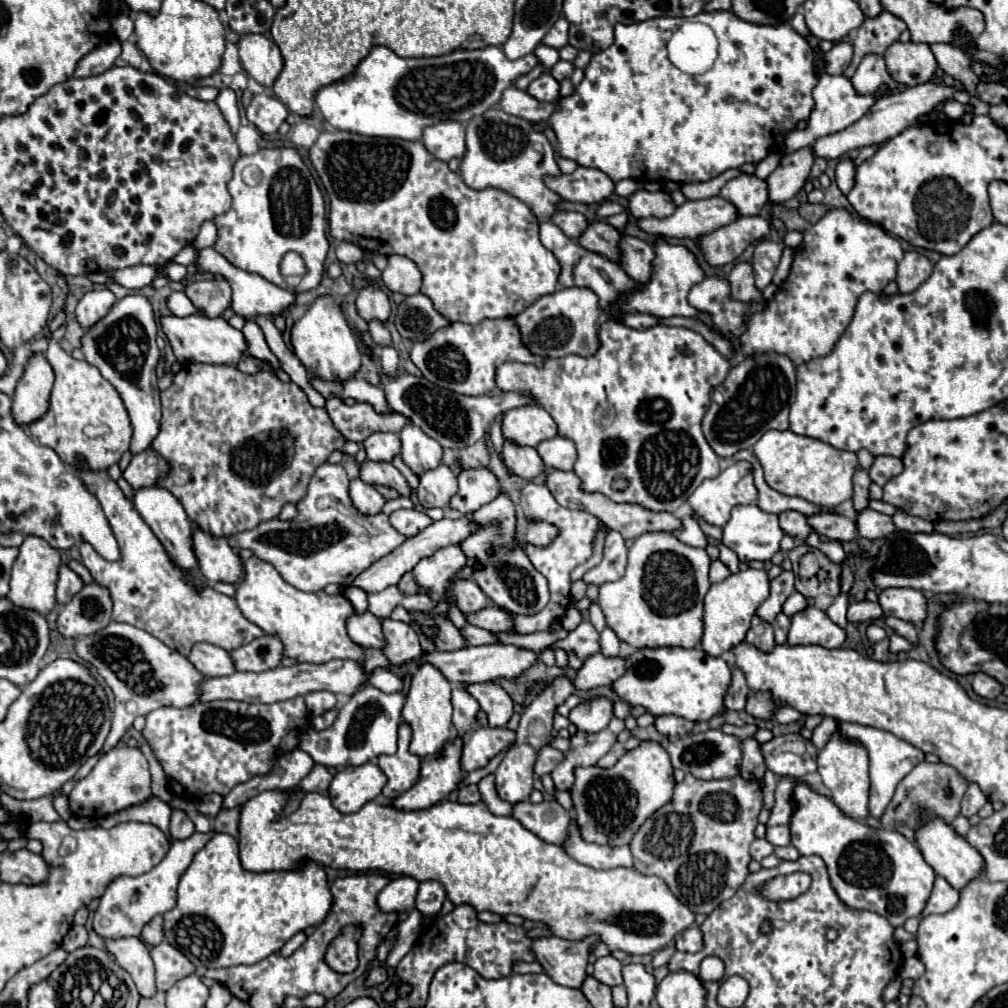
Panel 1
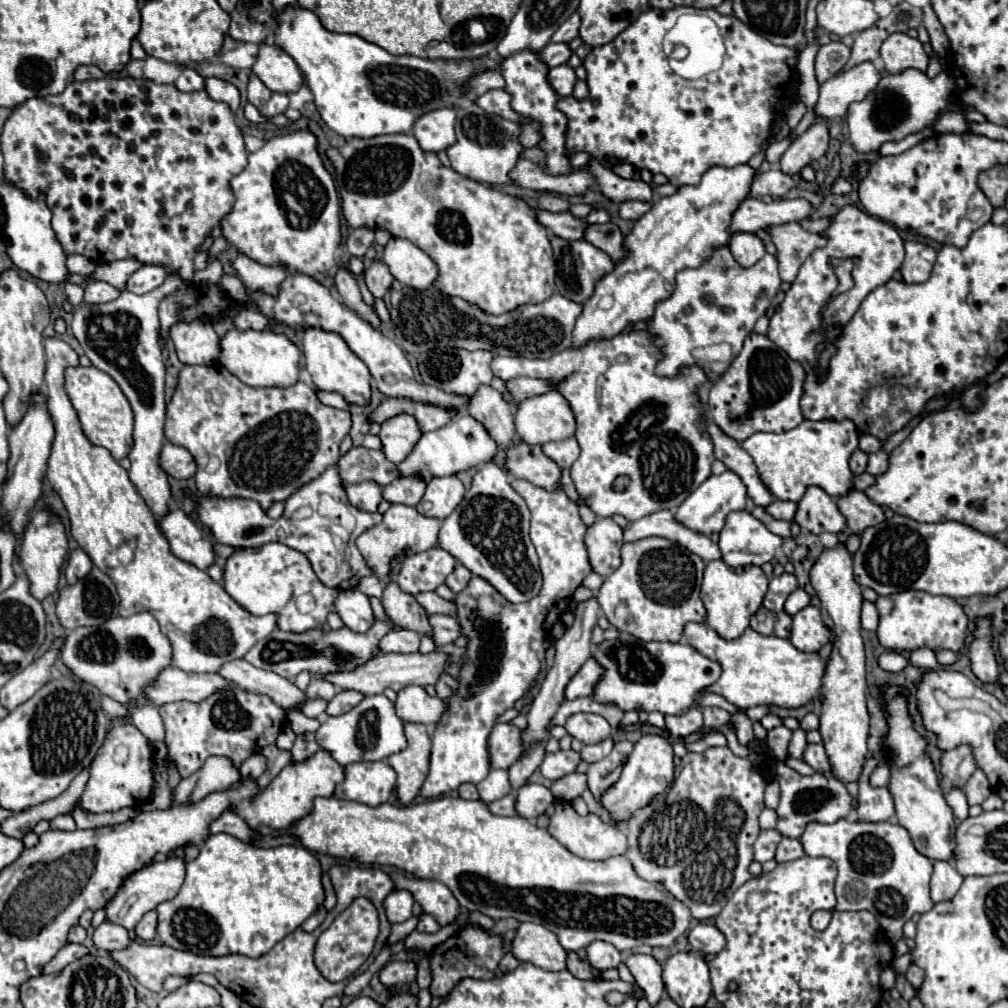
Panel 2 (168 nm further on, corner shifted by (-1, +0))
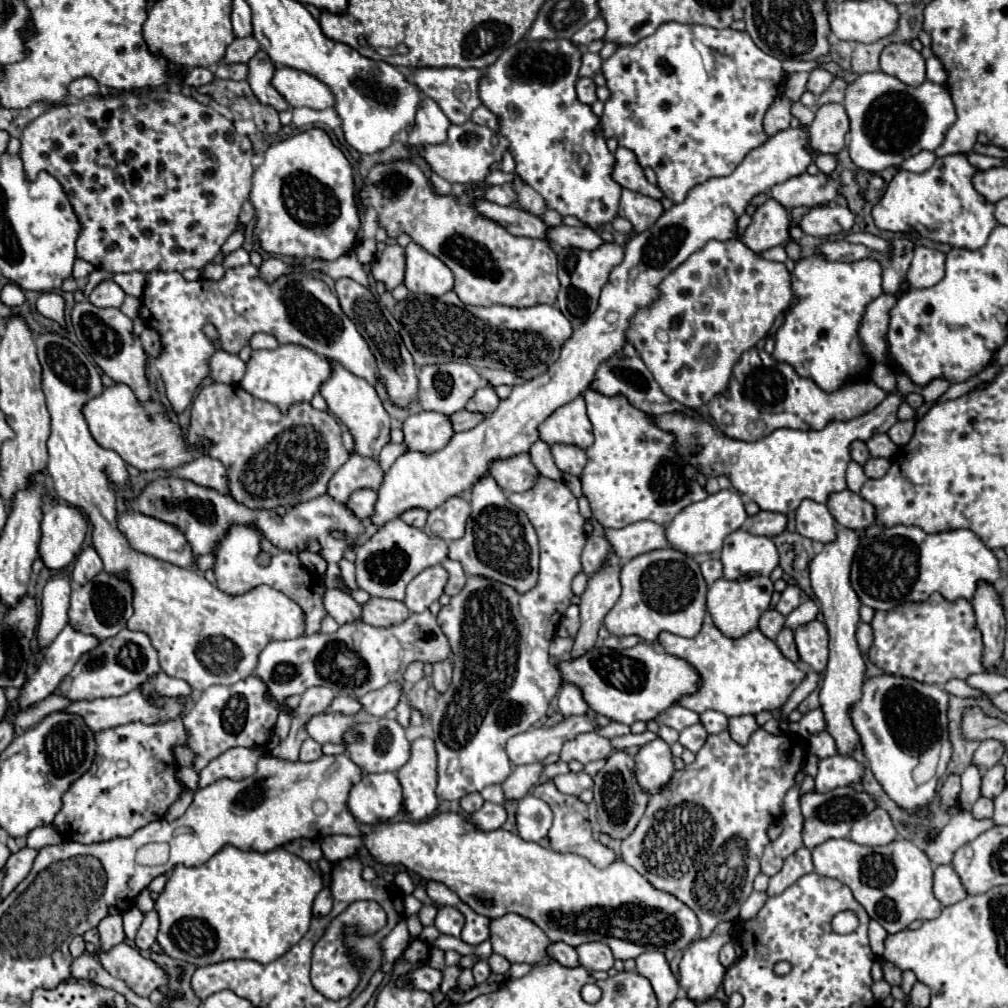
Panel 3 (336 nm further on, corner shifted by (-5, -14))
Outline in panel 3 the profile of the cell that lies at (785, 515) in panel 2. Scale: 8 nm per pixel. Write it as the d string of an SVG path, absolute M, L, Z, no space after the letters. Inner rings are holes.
M759 512L757 516L753 516L751 534L773 538L773 536L779 536L781 532L785 532L785 528L787 528L787 516L785 514Z

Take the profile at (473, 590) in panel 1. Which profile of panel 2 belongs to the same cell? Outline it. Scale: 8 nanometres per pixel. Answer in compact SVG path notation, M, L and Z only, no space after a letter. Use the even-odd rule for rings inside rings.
M457 564L455 570L447 576L447 582L445 582L445 584L447 584L453 592L459 592L459 590L463 590L463 588L467 586L469 578L471 578L471 572L469 572L463 564Z

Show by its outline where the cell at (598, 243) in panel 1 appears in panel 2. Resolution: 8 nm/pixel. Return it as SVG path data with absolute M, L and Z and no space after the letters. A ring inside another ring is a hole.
M535 210L535 218L541 226L551 230L555 236L565 240L581 240L583 232L587 228L587 222L581 218L573 218L569 212L563 214L551 214L549 210Z

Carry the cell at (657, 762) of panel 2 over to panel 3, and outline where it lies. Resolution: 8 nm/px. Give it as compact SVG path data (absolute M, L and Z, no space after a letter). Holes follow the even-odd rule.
M661 738L645 744L637 752L635 762L635 778L641 790L649 796L659 794L673 778L673 756L669 744L665 744Z

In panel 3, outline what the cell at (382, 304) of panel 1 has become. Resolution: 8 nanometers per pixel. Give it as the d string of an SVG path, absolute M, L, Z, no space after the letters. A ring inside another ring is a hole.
M399 244L387 246L371 268L375 282L383 282L387 292L391 292L403 282L403 272L405 272L405 260L403 260L403 248Z

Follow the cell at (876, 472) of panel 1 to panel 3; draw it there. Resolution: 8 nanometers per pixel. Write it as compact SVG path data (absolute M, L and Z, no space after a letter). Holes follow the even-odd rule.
M871 458L871 460L863 466L863 470L865 470L867 478L875 478L875 480L879 480L879 478L883 478L883 476L887 474L889 466L891 466L891 464L889 464L887 458Z

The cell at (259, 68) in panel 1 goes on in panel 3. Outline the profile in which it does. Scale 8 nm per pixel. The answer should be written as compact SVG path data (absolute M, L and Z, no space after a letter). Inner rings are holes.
M277 66L271 78L271 84L293 108L307 106L315 110L325 110L325 108L331 108L335 102L331 90L323 82L295 68Z

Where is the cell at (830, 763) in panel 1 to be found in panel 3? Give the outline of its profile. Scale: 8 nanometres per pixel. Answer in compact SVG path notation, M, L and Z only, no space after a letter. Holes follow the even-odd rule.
M839 528L837 540L831 544L825 544L823 552L819 552L809 566L811 588L823 610L825 626L829 632L829 664L825 670L819 700L821 700L821 708L825 714L825 724L827 724L825 730L833 736L833 740L837 744L837 754L841 754L841 756L853 756L855 748L859 748L859 744L861 744L859 732L853 728L851 708L853 708L853 704L857 704L861 700L863 684L867 680L865 656L861 654L861 650L857 646L857 638L855 638L857 624L861 622L861 618L859 618L861 600L849 582L849 570L851 570L851 562L853 562L857 544L859 544L857 532Z

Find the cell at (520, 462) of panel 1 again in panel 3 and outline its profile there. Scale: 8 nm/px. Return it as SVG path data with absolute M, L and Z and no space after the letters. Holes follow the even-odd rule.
M481 388L481 390L467 402L467 410L469 410L469 412L479 412L479 414L483 414L483 416L491 416L497 406L499 406L499 398L497 398L497 394L495 394L493 388Z

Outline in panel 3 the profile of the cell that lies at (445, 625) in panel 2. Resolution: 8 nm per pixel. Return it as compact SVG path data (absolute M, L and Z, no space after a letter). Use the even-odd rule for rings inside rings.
M427 610L423 614L411 614L403 624L391 628L375 628L365 622L351 622L339 626L333 634L313 634L293 640L279 640L267 644L259 654L253 676L265 682L277 700L285 700L293 694L303 694L311 686L327 686L337 696L359 698L371 690L379 690L389 682L399 682L411 660L441 662L451 654L447 636L441 632L437 618Z

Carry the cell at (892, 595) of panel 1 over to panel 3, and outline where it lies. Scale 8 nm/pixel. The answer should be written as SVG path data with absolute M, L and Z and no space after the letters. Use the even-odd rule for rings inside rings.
M935 594L927 602L913 602L911 610L875 612L871 662L887 674L913 678L923 684L945 684L951 678L965 680L969 674L985 672L981 666L981 632L975 624L971 602L949 602Z

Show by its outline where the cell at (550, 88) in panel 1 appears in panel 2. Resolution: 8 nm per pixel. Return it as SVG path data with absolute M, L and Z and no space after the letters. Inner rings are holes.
M567 64L563 66L555 66L551 68L549 72L549 82L551 86L559 92L559 96L571 96L573 92L573 86L577 82L577 76L575 76L575 70Z

